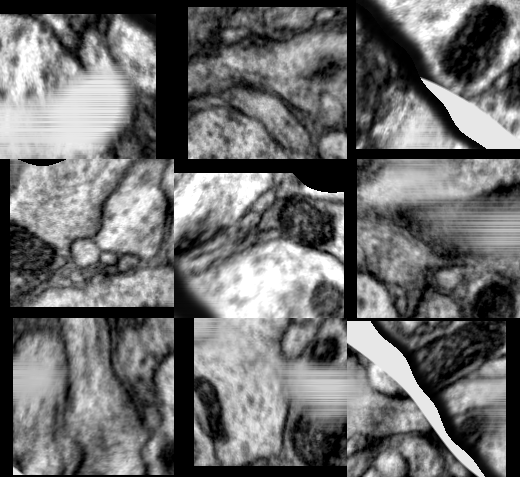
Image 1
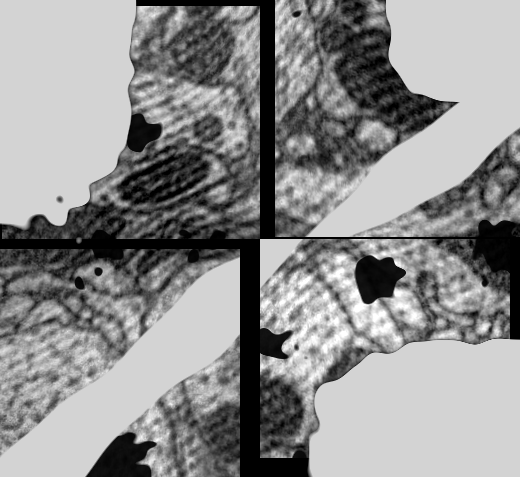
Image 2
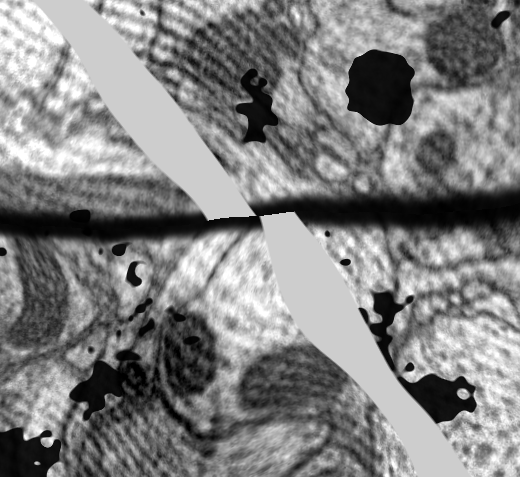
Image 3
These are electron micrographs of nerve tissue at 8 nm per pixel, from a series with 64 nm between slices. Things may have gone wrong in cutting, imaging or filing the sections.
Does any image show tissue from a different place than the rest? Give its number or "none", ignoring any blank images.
none

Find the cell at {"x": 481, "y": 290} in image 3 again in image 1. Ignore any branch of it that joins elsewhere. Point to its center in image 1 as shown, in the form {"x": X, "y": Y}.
{"x": 390, "y": 462}

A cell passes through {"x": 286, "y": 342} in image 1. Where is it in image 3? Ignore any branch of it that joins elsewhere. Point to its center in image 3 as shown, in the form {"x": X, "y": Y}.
{"x": 303, "y": 22}

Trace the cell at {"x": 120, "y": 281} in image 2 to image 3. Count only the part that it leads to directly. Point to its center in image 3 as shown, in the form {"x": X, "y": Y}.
{"x": 459, "y": 244}

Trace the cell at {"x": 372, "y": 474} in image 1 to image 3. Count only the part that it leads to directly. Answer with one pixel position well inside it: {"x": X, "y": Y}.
{"x": 502, "y": 306}

